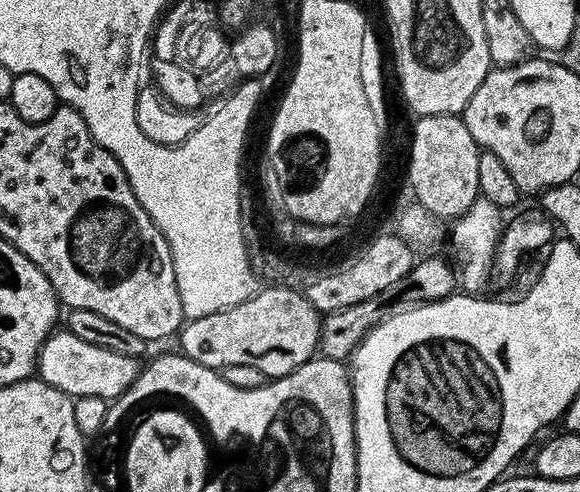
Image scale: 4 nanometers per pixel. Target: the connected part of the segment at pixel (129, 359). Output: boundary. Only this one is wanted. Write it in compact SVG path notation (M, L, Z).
M57 330L48 337L38 361L38 376L44 383L73 398L93 396L109 402L131 387L141 369L142 364L137 357L114 354L114 350L102 350L102 346L90 346L90 342L74 338L74 334L67 330Z

